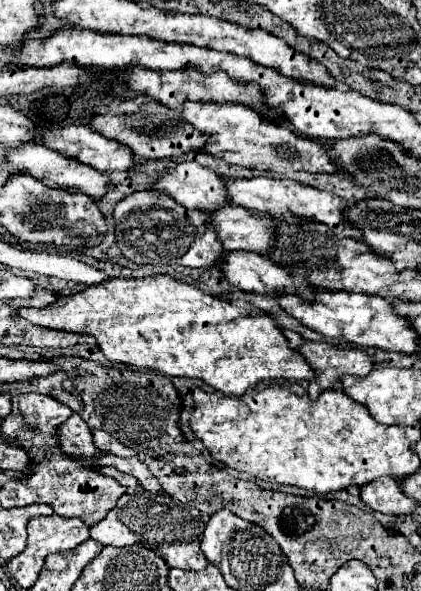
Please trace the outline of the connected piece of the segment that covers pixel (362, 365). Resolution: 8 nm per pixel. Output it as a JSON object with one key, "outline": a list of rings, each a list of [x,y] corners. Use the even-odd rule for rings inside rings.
{"outline":[[[304,341],[302,347],[296,349],[308,365],[316,371],[316,379],[308,383],[308,397],[316,399],[322,389],[332,389],[340,383],[338,375],[358,375],[364,377],[372,371],[374,363],[372,359],[356,347],[344,347],[338,349],[330,343],[314,343],[314,341]]]}

